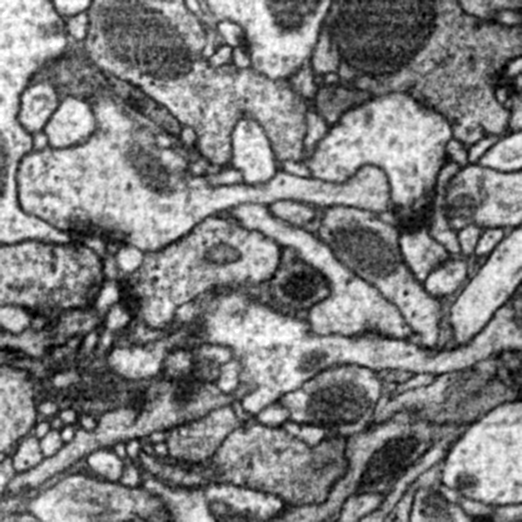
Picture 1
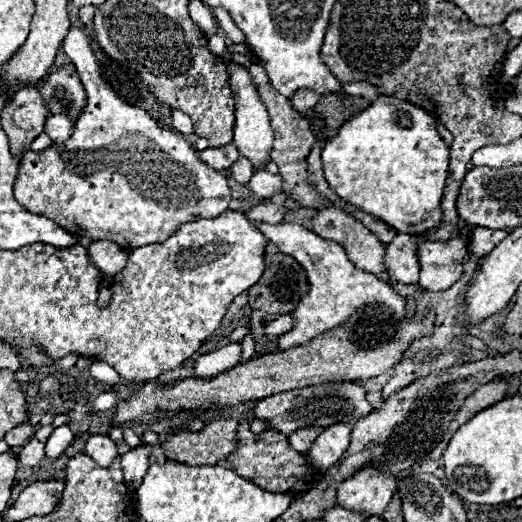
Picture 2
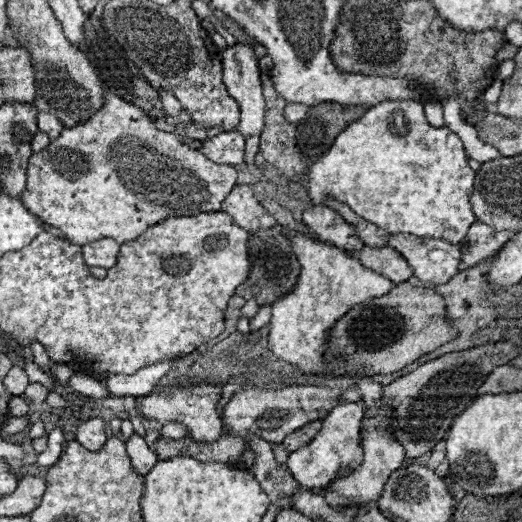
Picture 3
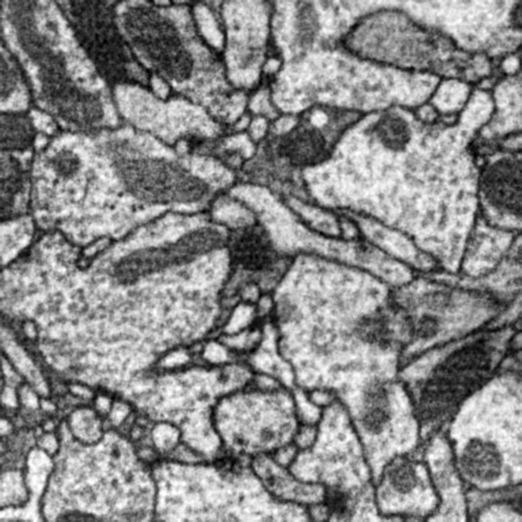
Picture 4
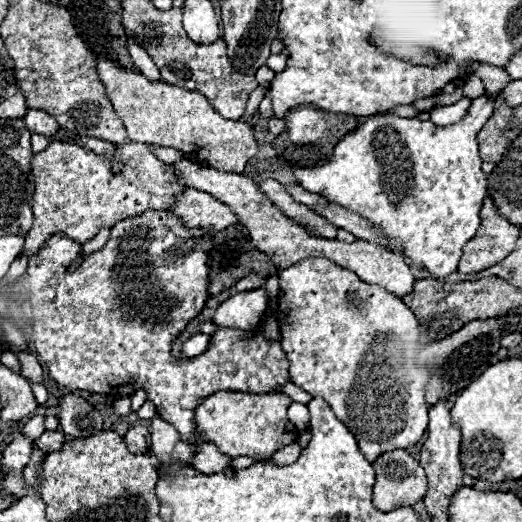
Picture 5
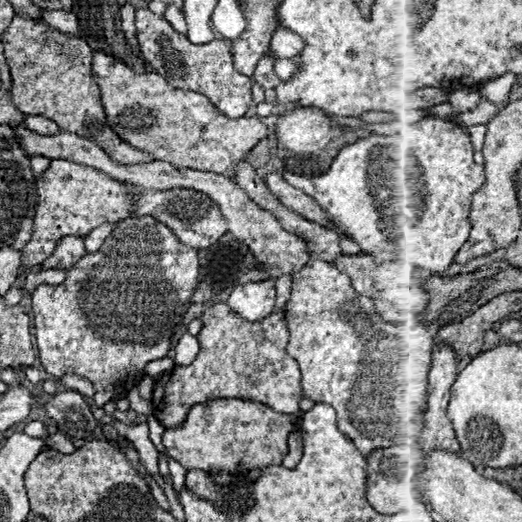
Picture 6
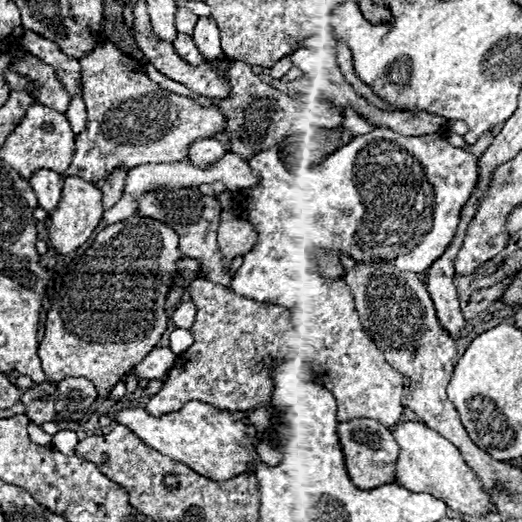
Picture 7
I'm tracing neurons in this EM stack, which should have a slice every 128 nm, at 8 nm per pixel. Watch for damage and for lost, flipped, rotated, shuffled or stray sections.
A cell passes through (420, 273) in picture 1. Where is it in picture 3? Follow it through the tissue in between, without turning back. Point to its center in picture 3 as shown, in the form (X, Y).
(386, 262)

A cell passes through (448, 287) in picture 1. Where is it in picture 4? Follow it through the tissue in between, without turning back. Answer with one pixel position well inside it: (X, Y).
(394, 242)

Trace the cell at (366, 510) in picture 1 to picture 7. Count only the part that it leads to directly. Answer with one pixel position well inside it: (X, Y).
(325, 327)

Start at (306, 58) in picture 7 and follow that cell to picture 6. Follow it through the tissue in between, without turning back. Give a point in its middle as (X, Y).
(285, 69)

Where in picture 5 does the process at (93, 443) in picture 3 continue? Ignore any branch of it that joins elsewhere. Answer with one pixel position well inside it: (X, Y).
(78, 419)

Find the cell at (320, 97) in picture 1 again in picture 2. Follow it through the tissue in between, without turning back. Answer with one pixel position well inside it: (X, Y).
(333, 110)

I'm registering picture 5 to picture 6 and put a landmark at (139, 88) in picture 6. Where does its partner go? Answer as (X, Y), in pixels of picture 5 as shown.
(139, 82)

